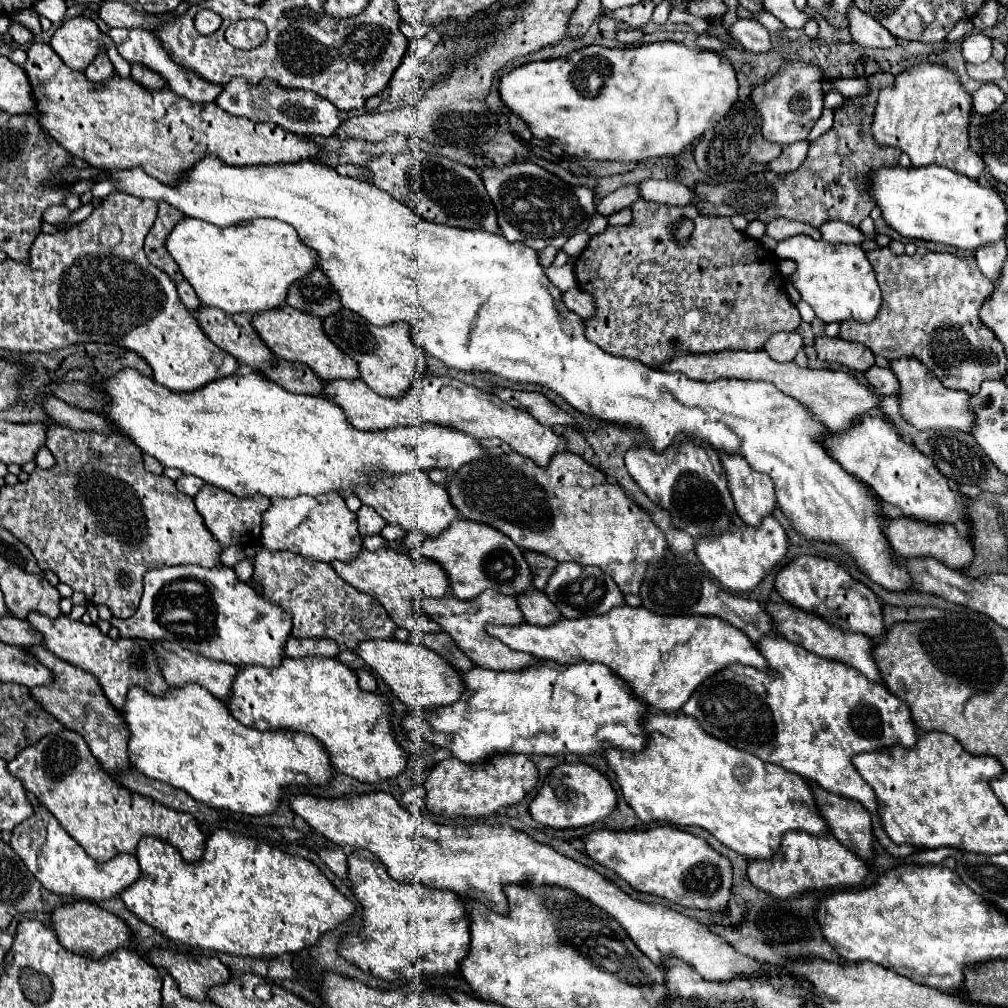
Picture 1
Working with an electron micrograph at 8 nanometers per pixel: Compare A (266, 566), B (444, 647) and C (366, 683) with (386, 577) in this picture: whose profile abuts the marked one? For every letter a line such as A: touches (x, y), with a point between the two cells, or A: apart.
A: touches (364, 593)
B: touches (426, 632)
C: apart

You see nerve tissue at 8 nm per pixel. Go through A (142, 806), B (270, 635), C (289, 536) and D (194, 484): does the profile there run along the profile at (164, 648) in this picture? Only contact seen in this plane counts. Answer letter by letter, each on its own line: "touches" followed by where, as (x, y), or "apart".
A: apart
B: touches (195, 651)
C: apart
D: apart

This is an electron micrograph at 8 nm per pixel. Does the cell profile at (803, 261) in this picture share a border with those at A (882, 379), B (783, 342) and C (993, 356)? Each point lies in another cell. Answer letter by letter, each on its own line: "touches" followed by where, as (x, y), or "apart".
A: apart
B: apart
C: touches (880, 291)

